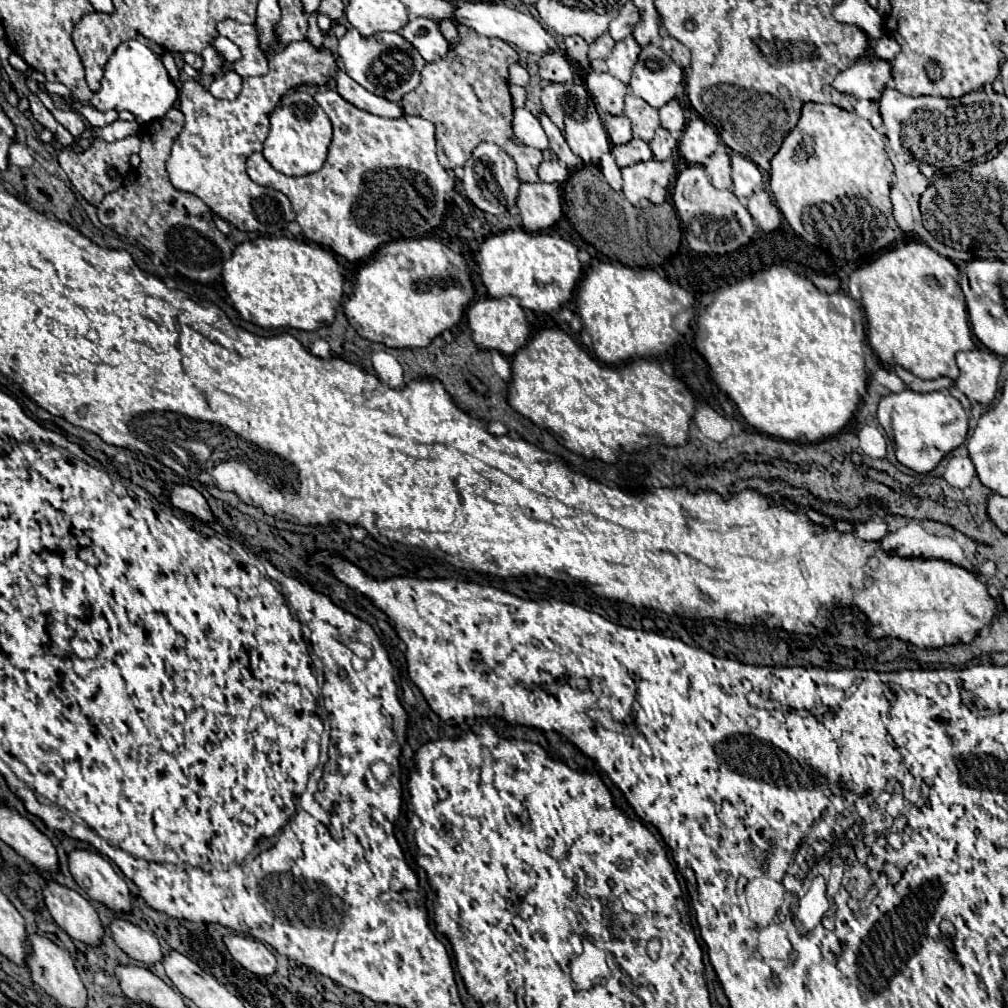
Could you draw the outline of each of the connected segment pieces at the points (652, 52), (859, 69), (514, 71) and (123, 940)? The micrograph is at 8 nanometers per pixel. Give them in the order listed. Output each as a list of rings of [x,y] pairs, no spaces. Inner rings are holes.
[[[647,45],[633,69],[631,93],[643,97],[651,107],[659,109],[675,99],[683,81],[683,71],[669,59],[669,55],[655,45]]]
[[[865,59],[853,65],[851,69],[837,75],[833,81],[833,87],[837,91],[849,93],[857,99],[873,99],[877,101],[881,97],[883,87],[887,85],[891,77],[891,65],[881,59]]]
[[[511,65],[509,67],[509,83],[527,85],[529,83],[529,73],[521,65]]]
[[[115,919],[111,923],[111,933],[113,933],[113,941],[135,961],[141,961],[145,965],[155,965],[163,961],[165,953],[157,937],[151,933],[145,933],[137,925],[125,919]]]

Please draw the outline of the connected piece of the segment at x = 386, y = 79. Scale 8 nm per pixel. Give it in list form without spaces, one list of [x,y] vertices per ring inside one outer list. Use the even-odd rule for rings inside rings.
[[[353,27],[347,29],[347,33],[339,39],[339,61],[343,63],[345,73],[359,85],[395,103],[399,103],[405,93],[413,91],[419,85],[421,69],[425,67],[419,51],[403,35],[381,31],[377,35],[363,37]]]

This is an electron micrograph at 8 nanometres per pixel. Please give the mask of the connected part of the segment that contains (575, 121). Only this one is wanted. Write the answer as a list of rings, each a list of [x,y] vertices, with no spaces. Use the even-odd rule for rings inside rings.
[[[549,83],[547,87],[543,87],[541,105],[543,105],[543,111],[549,115],[549,119],[561,129],[571,151],[577,157],[581,157],[585,165],[599,165],[601,155],[609,153],[611,145],[589,91],[581,83]]]

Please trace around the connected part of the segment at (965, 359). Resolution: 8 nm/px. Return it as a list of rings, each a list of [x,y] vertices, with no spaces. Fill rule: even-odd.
[[[973,349],[967,353],[957,353],[959,377],[955,385],[969,397],[969,401],[977,401],[989,405],[997,395],[1001,361],[995,353],[987,349]]]

